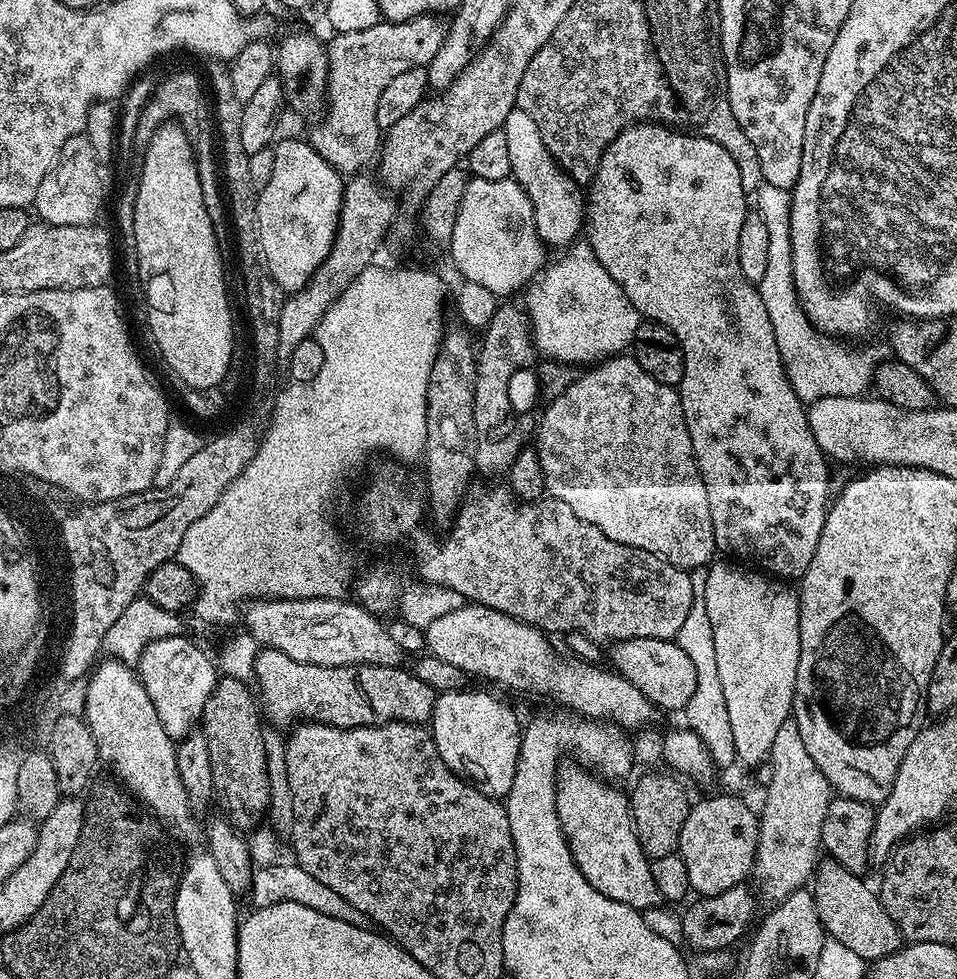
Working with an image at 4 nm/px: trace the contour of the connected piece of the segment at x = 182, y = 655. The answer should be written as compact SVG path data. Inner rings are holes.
M187 635L171 636L150 642L138 661L138 675L144 683L146 694L150 694L150 702L154 702L154 710L158 710L158 718L162 721L162 730L172 740L184 739L189 732L197 727L198 721L204 715L204 707L214 690L218 679L218 668L213 657L208 657L196 644L191 644Z

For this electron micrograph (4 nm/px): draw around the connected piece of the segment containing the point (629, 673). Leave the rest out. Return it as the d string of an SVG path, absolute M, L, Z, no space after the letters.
M634 638L633 640L618 640L611 645L611 667L624 676L651 704L657 709L668 712L682 710L690 702L690 694L696 689L694 662L676 645L675 639L659 640L658 638Z

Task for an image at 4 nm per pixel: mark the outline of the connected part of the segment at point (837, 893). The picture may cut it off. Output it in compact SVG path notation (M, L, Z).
M821 859L817 863L810 891L825 933L831 939L842 942L842 946L854 950L858 958L871 962L900 951L902 937L898 926L890 918L890 914L886 914L873 885L871 888L857 873L847 872L834 859Z

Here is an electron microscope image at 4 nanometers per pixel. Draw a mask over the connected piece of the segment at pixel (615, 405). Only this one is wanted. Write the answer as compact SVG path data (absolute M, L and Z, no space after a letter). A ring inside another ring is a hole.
M617 354L591 368L594 369L590 372L585 371L580 380L574 382L561 397L554 398L544 408L546 410L540 420L540 429L536 432L534 447L538 454L538 462L542 462L545 493L551 499L566 502L566 506L570 506L570 510L574 510L574 514L578 514L582 522L590 522L590 526L598 526L598 530L602 530L606 538L614 538L614 542L622 542L626 546L646 550L685 570L703 569L715 557L712 555L717 555L718 549L714 542L714 526L710 518L710 498L706 498L706 486L702 482L702 474L696 465L690 434L684 424L679 391L673 385L663 384L650 378L650 374L646 374L646 370L638 366L636 357L631 354Z

